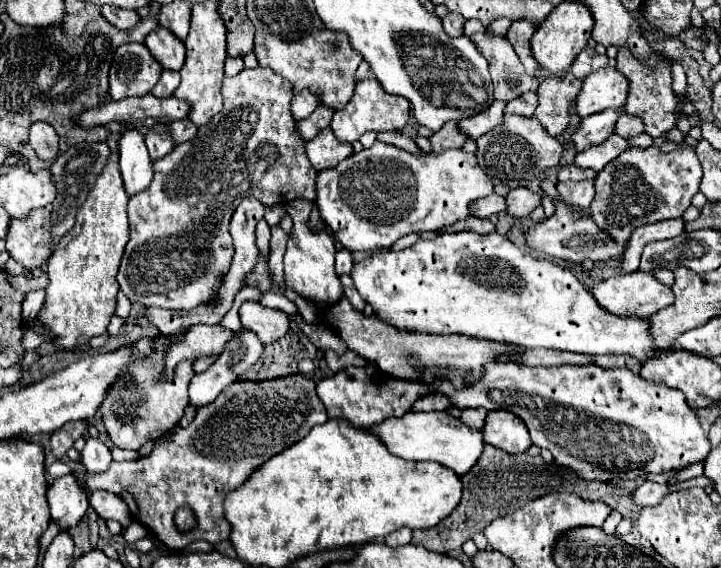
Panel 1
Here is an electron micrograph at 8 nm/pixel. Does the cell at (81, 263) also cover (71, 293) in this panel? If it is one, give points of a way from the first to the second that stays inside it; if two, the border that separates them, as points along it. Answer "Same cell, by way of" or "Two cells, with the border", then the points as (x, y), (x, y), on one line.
Same cell, by way of (77, 272)

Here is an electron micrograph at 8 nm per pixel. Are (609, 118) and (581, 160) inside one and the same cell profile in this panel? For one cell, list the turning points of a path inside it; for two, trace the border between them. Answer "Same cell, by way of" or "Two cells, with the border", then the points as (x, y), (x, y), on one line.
Two cells, with the border (578, 151), (584, 150), (585, 148), (589, 148), (589, 146), (592, 145), (602, 144), (605, 140), (607, 140), (607, 138), (610, 138), (615, 133)

